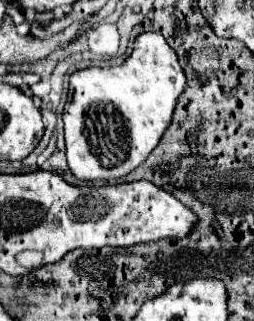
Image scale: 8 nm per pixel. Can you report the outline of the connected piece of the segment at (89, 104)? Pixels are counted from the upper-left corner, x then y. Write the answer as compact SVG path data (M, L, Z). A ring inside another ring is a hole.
M143 32L135 40L131 56L121 66L77 70L71 76L69 90L69 102L63 110L69 168L79 180L113 182L125 178L139 164L143 164L151 150L159 144L163 132L171 124L177 98L185 90L185 74L179 66L175 50L167 44L167 40L159 32Z

